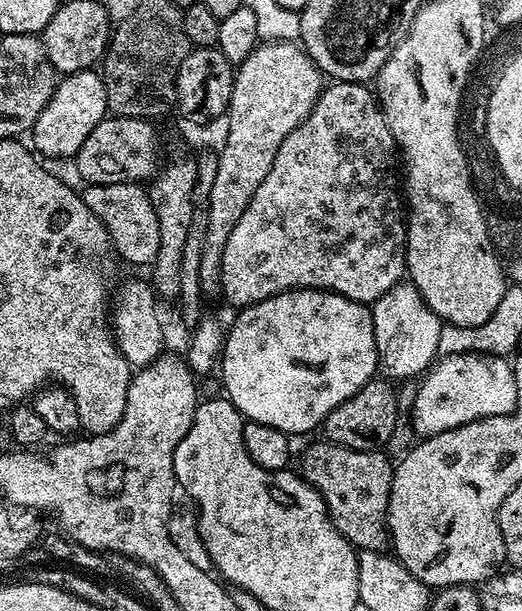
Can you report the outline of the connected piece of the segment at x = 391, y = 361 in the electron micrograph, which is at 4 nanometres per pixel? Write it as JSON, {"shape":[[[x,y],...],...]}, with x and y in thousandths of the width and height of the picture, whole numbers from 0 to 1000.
{"shape":[[[772,460],[757,466],[739,483],[715,494],[711,509],[722,596],[730,601],[730,612],[757,624],[755,620],[782,620],[797,614],[801,617],[818,609],[839,581],[839,552],[849,527],[824,509],[822,499],[787,462]]]}

